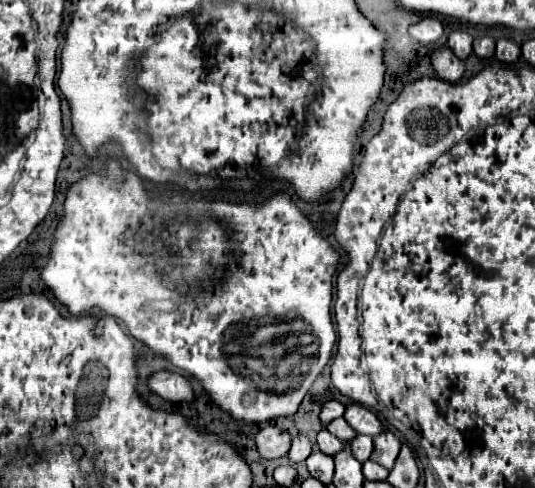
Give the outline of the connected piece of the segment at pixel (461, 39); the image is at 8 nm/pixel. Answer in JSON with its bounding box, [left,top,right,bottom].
[448,31,472,59]

